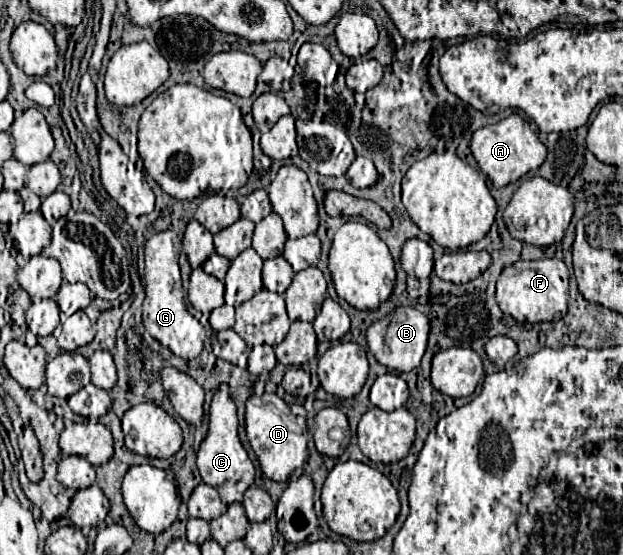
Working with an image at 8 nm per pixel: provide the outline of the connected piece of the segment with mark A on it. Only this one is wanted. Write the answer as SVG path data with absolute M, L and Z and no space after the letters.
M513 113L495 125L477 129L471 139L471 153L477 159L481 171L493 181L493 187L505 187L509 183L515 183L525 173L539 169L547 157L547 147L535 135L529 123L517 113Z

